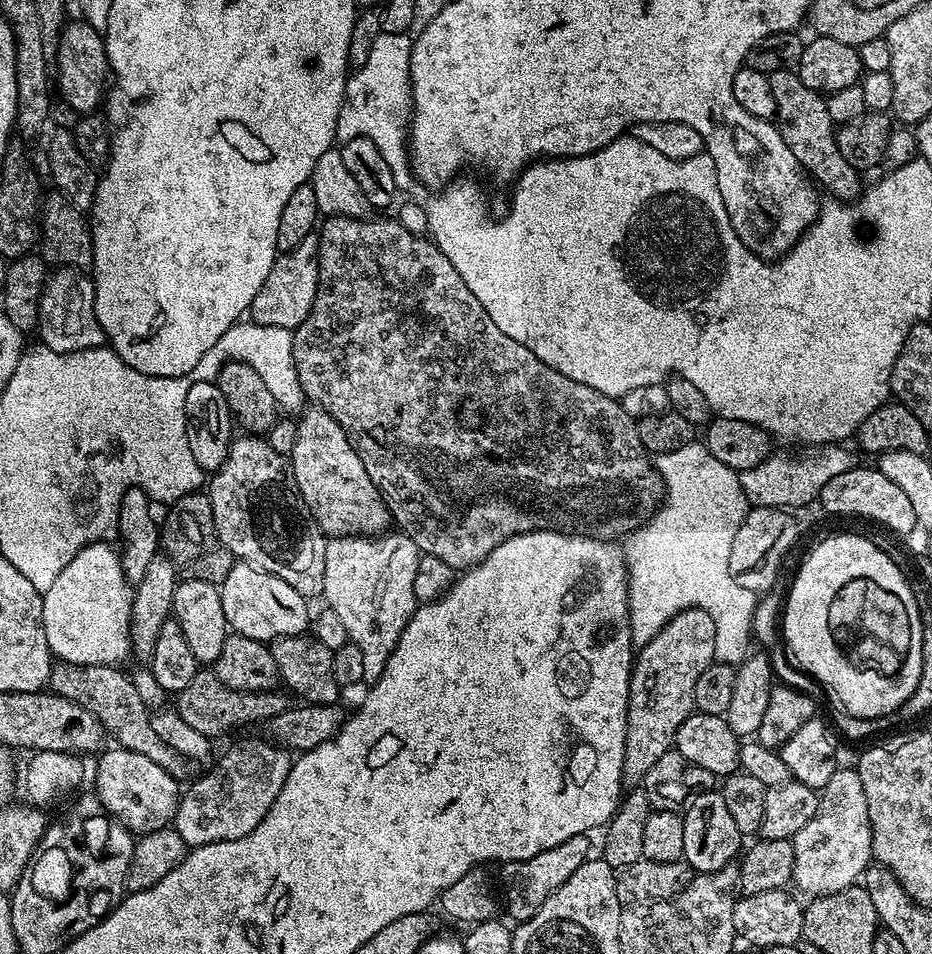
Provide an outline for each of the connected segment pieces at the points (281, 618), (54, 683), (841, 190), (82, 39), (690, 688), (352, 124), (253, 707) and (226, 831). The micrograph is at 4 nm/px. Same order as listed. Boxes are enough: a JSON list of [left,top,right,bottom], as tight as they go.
[[219,563,310,642],[48,662,193,782],[768,68,862,202],[54,22,110,114],[625,608,716,781],[336,31,414,193],[174,670,290,738],[174,740,293,849]]

